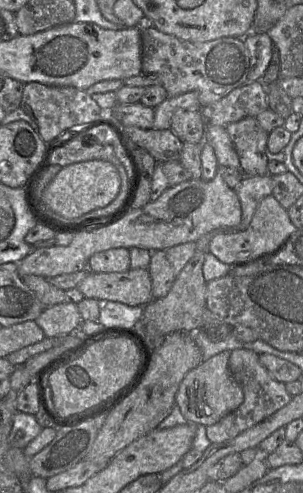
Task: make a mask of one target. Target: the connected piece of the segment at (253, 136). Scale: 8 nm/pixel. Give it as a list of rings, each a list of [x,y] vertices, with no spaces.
[[[245,117],[225,126],[239,157],[243,176],[268,174],[267,141],[269,133],[255,117]]]

